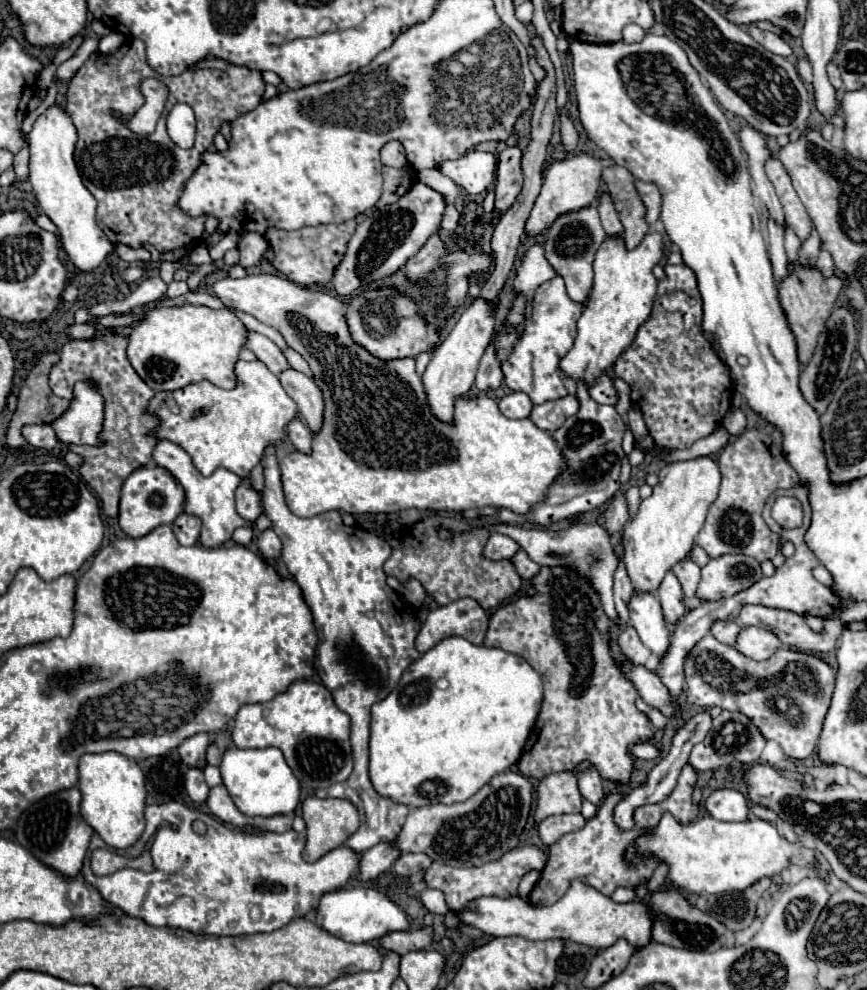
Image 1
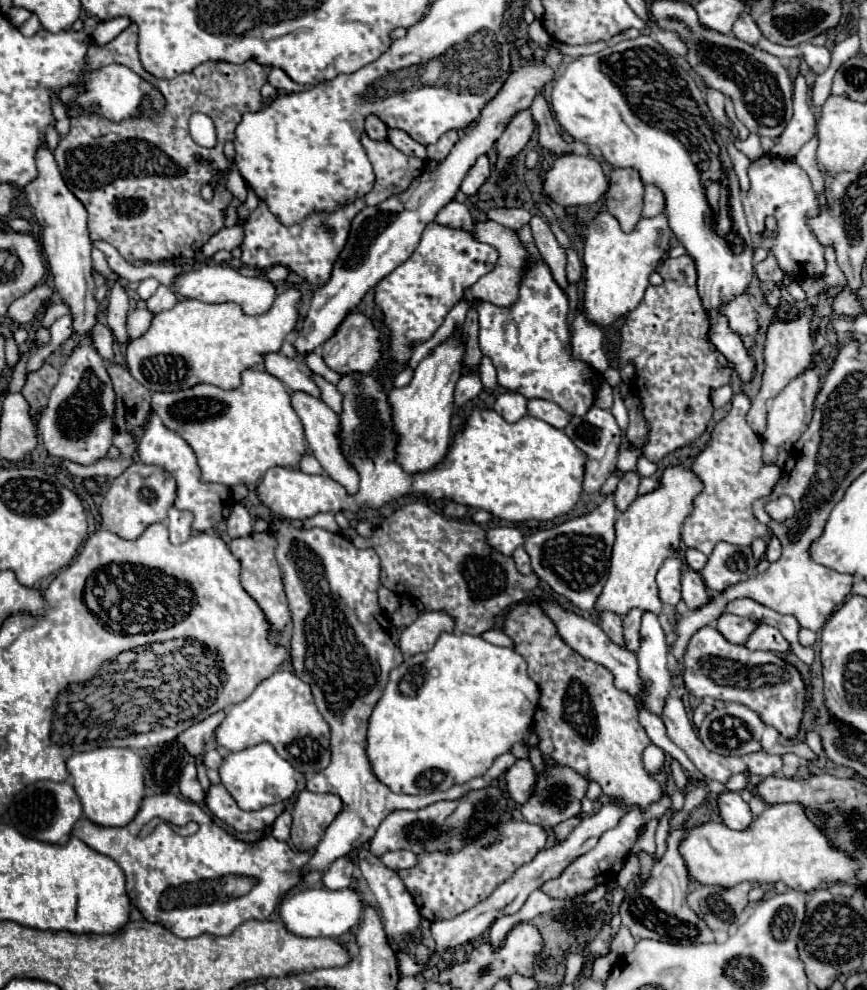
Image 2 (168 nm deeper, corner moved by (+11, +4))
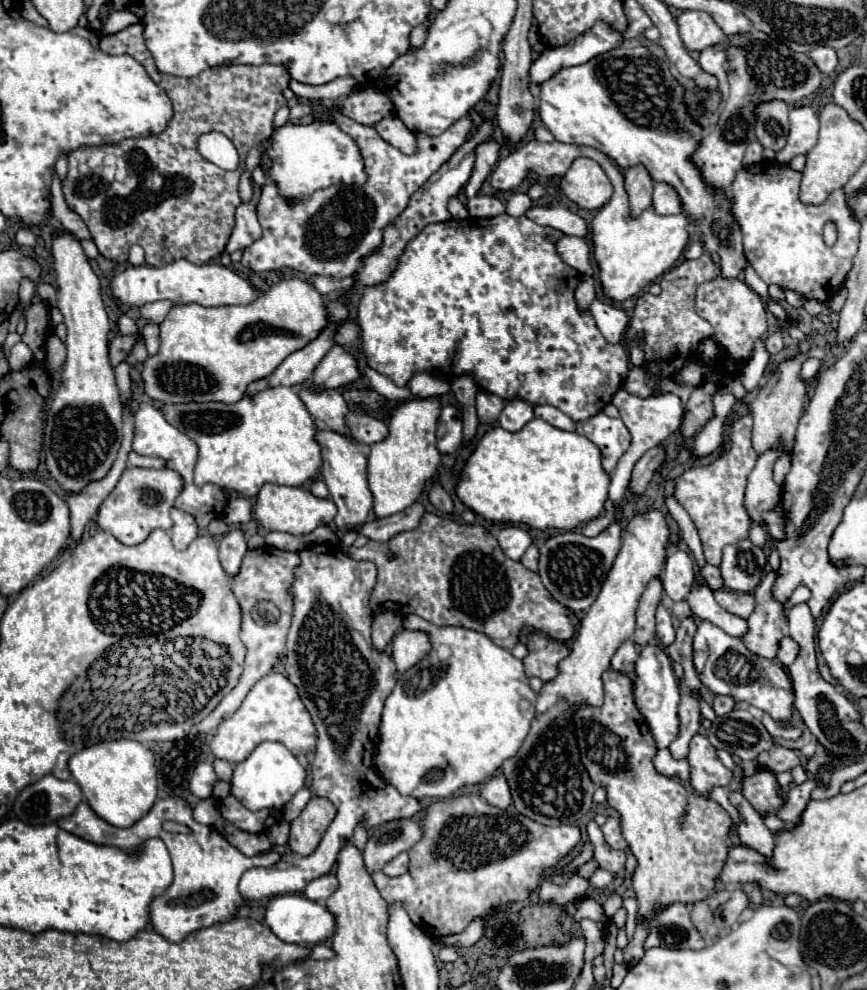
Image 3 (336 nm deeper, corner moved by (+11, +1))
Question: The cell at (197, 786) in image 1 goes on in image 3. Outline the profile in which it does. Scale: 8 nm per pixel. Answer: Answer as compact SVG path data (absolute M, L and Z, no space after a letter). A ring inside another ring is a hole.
M199 763L193 771L193 777L189 781L189 789L199 799L209 799L213 793L213 785L217 783L217 775L211 763Z

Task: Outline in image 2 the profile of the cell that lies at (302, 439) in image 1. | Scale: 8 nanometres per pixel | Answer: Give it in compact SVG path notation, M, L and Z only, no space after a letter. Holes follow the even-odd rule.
M309 452L303 454L303 458L301 458L301 462L299 462L299 470L307 472L307 474L321 474L321 472L323 472L319 460L317 460L313 454L309 454Z

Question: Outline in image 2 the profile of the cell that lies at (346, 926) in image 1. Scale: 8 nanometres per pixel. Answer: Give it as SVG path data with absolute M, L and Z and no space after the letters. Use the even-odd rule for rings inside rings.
M313 888L313 890L301 890L299 894L287 896L279 906L279 916L285 922L287 930L291 930L297 936L327 936L327 938L339 938L347 934L351 928L359 924L359 918L363 914L363 902L355 888L343 888L343 890L327 890L327 888Z

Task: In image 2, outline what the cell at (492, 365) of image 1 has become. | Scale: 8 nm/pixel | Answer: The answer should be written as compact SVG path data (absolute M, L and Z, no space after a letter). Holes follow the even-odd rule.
M467 370L459 382L457 382L457 388L455 388L455 410L461 408L467 400L475 398L479 392L483 390L483 384L481 384L481 376L477 370Z

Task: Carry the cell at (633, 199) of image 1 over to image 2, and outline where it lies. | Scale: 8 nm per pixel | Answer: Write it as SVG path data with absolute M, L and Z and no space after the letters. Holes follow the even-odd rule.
M615 168L609 174L605 206L607 212L619 220L623 232L631 232L635 228L643 208L643 182L637 170Z

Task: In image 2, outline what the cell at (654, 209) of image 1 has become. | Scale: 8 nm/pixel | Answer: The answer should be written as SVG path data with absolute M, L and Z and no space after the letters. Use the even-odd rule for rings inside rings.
M645 186L645 196L643 196L643 218L653 218L661 214L665 208L665 198L663 192L655 186Z

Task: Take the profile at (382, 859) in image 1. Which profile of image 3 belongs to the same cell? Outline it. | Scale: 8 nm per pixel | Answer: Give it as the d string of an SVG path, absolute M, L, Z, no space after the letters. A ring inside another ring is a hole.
M329 873L329 875L323 875L323 877L313 879L313 881L305 887L303 893L305 893L305 897L307 897L309 901L323 903L335 889L337 889L337 879L335 879L333 873Z

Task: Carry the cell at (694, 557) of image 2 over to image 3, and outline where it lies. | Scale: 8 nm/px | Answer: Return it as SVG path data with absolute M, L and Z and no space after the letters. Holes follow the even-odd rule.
M705 565L705 567L701 569L701 577L705 577L705 581L707 581L707 585L709 585L711 589L721 589L721 587L723 587L723 579L721 579L721 573L719 573L717 567Z

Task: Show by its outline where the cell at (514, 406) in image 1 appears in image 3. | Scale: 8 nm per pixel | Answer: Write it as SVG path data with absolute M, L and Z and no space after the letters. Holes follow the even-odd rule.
M511 399L505 403L505 409L499 415L499 425L505 431L521 431L533 419L533 405L523 399Z

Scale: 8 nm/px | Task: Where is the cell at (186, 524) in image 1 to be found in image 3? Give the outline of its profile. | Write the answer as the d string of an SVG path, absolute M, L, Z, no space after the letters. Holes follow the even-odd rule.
M171 509L171 519L173 519L173 529L169 533L171 533L173 545L175 545L175 549L183 551L199 535L195 517L191 517L189 513L185 513L181 509Z

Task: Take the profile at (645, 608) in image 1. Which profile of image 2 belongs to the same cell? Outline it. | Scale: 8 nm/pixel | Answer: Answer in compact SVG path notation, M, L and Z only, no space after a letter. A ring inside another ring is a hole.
M645 612L641 618L641 646L637 650L637 660L639 676L647 684L643 706L653 714L661 714L663 702L671 688L671 674L667 670L667 652L669 648L657 616Z

